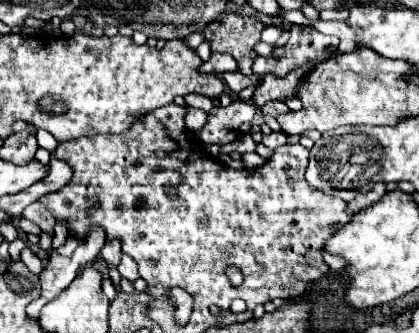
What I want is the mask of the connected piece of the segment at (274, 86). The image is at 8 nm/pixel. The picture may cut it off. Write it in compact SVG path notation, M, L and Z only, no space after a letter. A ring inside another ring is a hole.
M311 64L303 66L303 68L295 68L285 78L277 78L277 76L271 76L271 74L263 76L261 84L257 86L257 90L253 94L255 106L261 108L261 106L265 106L271 100L283 100L285 102L285 100L293 98L295 96L295 88L297 88L301 76L307 74L311 68L313 68Z

